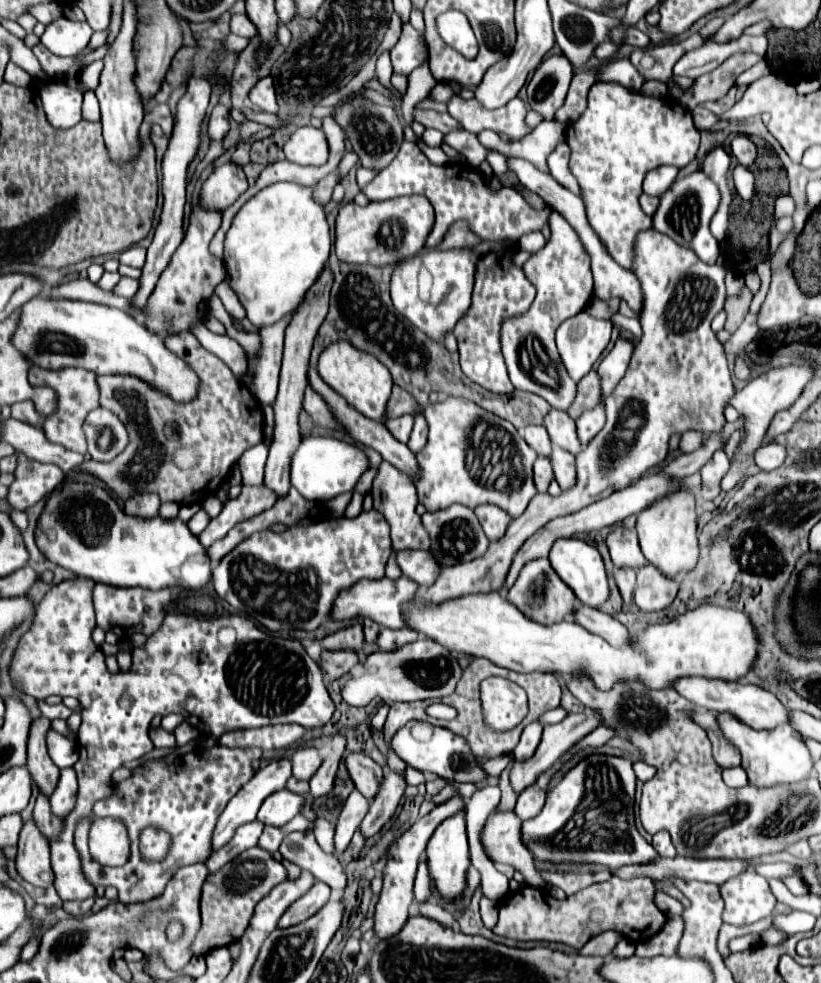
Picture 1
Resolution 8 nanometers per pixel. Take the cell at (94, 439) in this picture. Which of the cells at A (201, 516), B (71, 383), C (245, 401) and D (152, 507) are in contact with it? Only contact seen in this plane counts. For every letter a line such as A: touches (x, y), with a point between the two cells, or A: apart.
A: apart
B: touches (83, 428)
C: touches (127, 431)
D: apart

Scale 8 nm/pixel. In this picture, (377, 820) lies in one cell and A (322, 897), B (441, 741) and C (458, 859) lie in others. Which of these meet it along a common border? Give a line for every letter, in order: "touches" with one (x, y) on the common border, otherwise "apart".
A: apart
B: touches (397, 756)
C: apart

